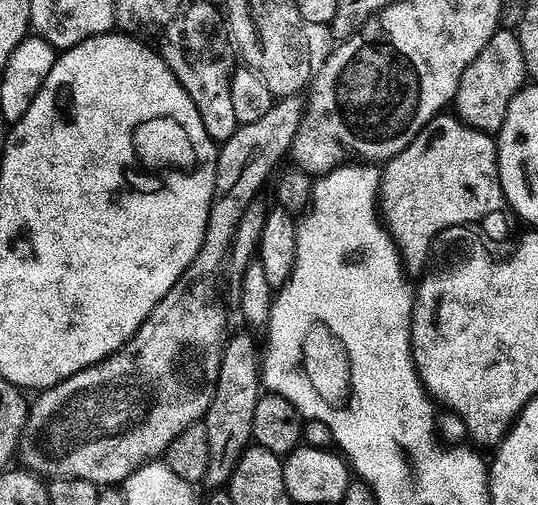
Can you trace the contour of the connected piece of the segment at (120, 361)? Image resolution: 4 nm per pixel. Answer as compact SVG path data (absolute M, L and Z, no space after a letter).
M302 94L279 98L260 120L239 125L238 131L227 142L221 143L216 164L214 203L210 209L208 228L204 232L204 244L200 244L196 260L188 264L164 300L152 308L144 324L140 324L138 331L117 354L103 358L95 366L84 368L68 376L68 380L41 391L35 397L38 399L29 403L26 427L22 429L20 443L20 458L26 461L23 463L29 469L42 476L50 474L53 479L79 478L99 488L110 488L125 482L126 477L140 469L144 463L161 459L168 444L172 444L172 440L176 440L184 428L205 419L212 404L224 345L222 329L226 326L226 320L222 316L218 304L219 295L216 293L220 286L222 264L230 250L230 241L234 239L236 224L240 224L240 216L244 216L250 203L255 201L257 194L254 193L265 184L270 173L275 173L274 165L290 154L290 146L300 128L303 111Z

